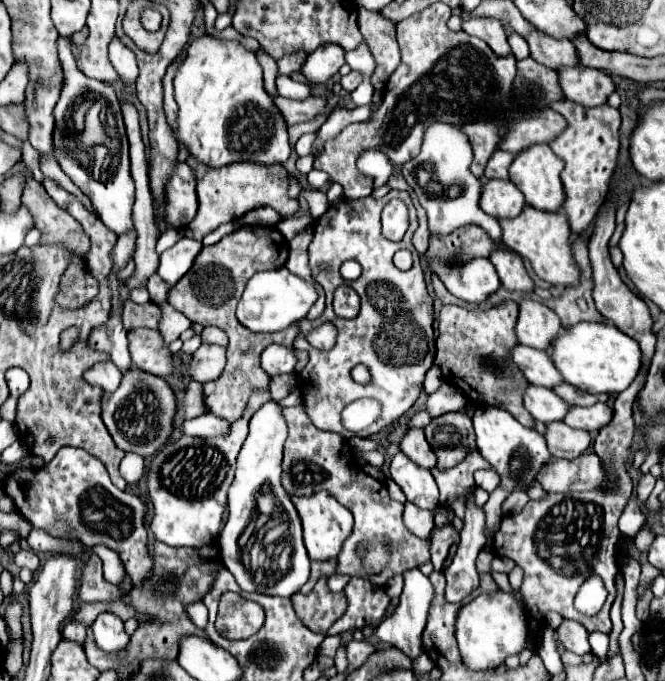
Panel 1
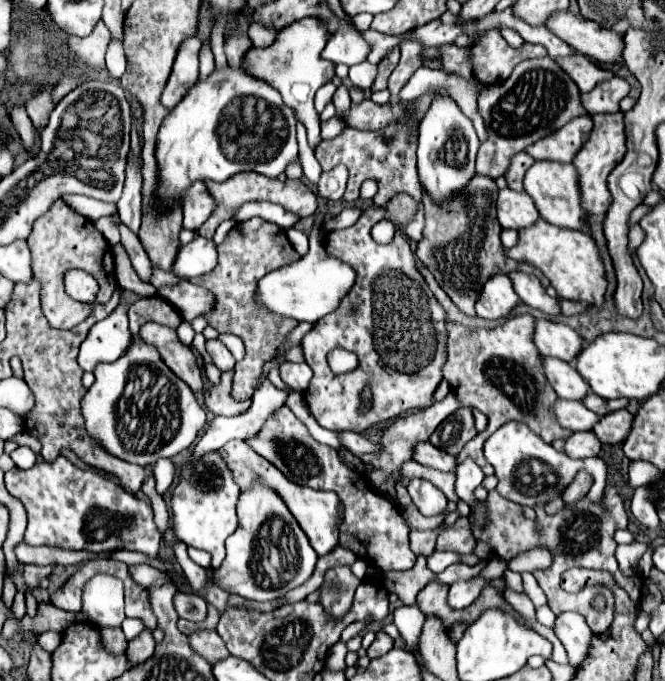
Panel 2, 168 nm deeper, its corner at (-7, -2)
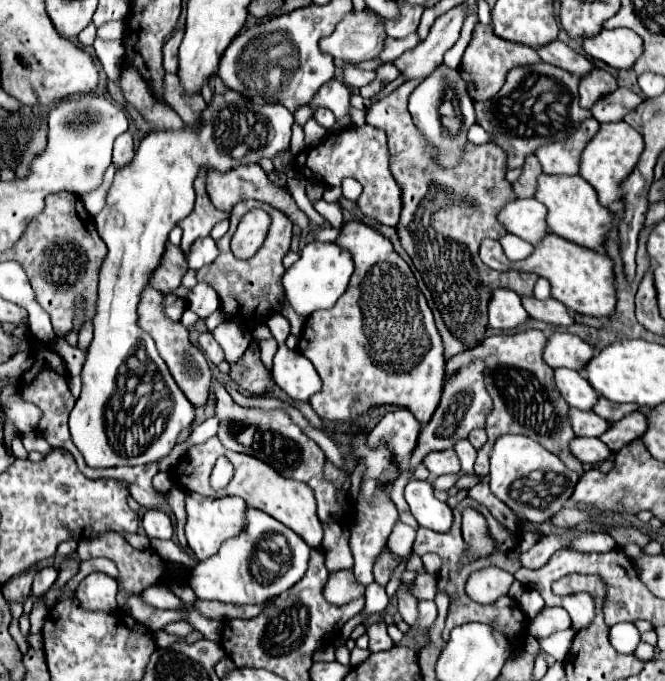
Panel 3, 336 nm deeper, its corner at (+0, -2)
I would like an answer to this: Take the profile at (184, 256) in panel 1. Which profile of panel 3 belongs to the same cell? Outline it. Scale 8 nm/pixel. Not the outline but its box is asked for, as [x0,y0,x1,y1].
[185,236,219,270]

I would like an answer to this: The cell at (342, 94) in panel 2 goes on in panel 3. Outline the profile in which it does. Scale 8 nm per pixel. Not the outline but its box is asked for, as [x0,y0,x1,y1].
[313,108,335,128]

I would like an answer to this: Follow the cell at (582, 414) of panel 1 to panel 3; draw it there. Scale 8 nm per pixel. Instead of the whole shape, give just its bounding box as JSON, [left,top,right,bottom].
[599,412,647,452]

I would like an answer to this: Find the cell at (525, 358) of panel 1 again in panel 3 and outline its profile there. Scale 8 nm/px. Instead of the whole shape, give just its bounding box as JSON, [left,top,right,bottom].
[555,368,599,410]

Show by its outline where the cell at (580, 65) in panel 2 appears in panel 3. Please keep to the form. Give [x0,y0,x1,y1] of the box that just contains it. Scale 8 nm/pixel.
[579,68,619,108]

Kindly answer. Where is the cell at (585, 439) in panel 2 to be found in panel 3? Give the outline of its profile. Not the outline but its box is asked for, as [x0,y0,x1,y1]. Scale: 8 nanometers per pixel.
[571,438,611,464]

